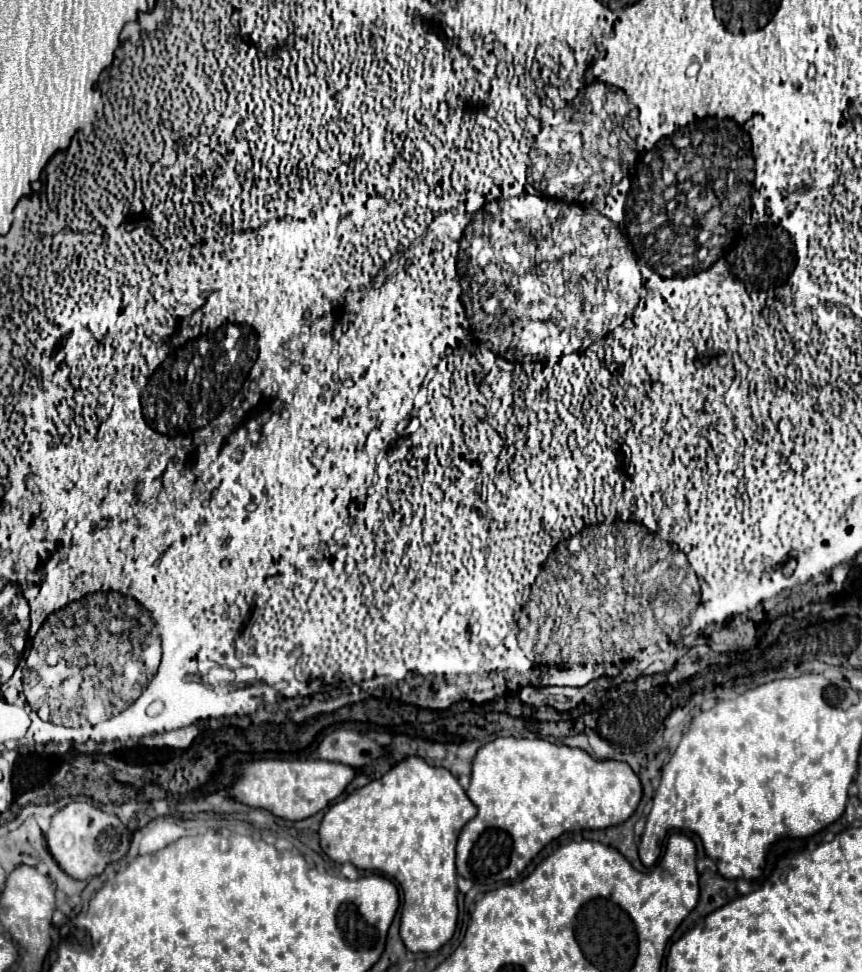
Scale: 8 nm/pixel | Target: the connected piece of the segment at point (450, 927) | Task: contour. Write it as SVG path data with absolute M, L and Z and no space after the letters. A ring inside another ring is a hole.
M406 757L380 779L374 779L360 789L354 789L346 799L336 801L328 807L318 831L320 847L336 863L354 863L358 869L380 871L396 879L404 891L400 937L410 951L432 953L440 949L456 929L456 839L460 829L474 815L474 803L468 799L458 779L446 767L430 765L422 757Z

